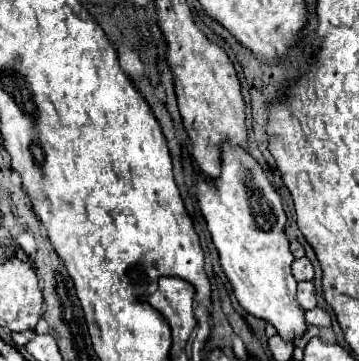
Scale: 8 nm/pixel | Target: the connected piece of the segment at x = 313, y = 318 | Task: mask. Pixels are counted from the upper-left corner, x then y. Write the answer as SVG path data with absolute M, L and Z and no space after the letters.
M324 308L306 310L306 322L312 326L330 326L330 314Z

